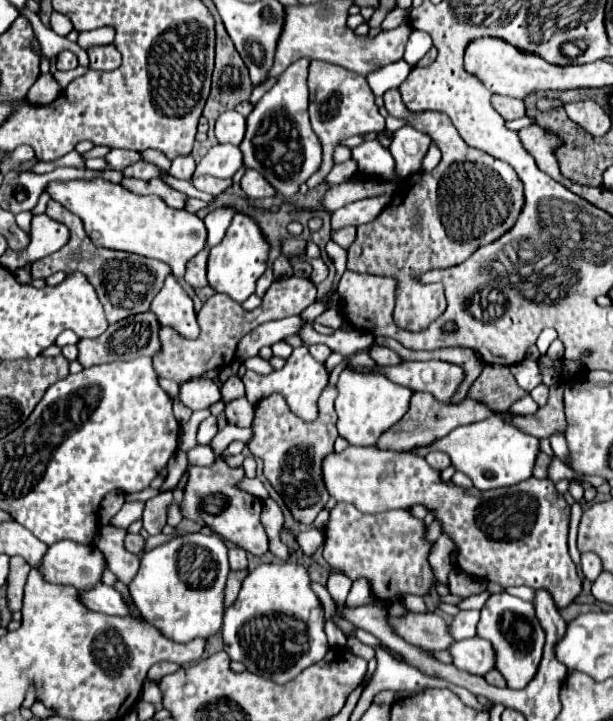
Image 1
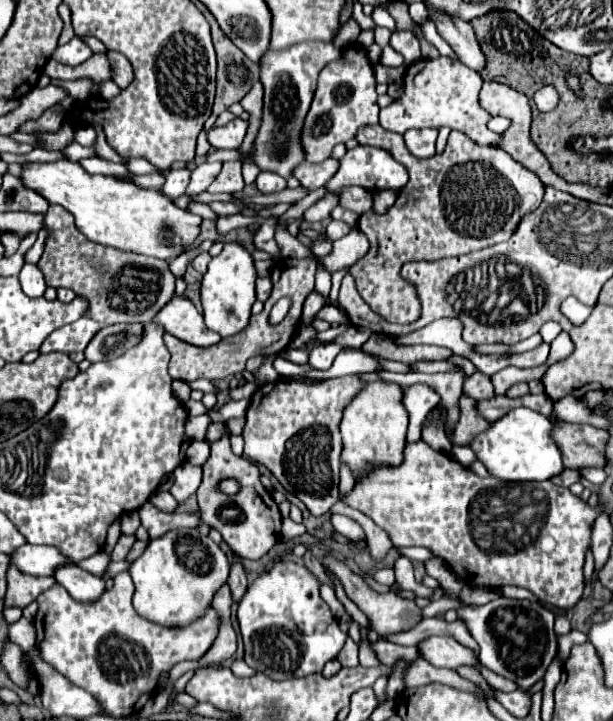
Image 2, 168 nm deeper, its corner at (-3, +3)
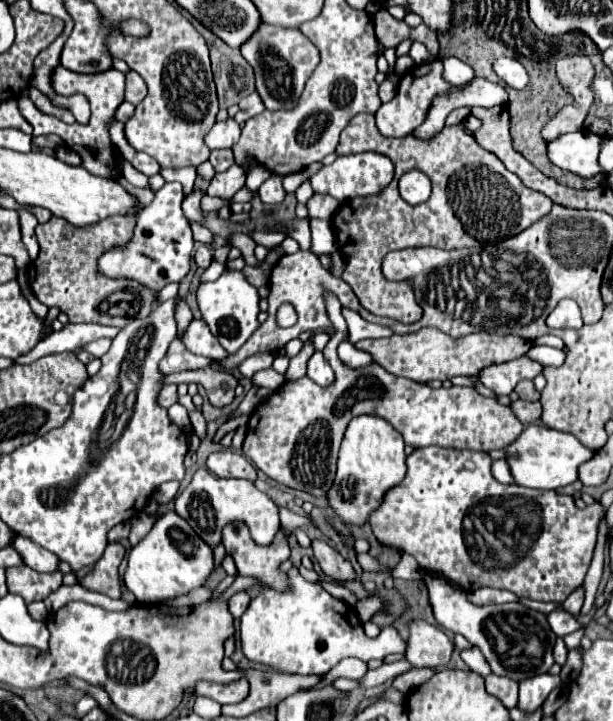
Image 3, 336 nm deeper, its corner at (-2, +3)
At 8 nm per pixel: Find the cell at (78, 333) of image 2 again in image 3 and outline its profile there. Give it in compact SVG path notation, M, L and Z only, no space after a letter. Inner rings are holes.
M67 324L63 330L53 332L45 340L41 340L31 352L13 360L13 364L31 364L39 356L55 354L55 352L79 352L83 344L97 338L115 338L117 328L107 328L99 324Z

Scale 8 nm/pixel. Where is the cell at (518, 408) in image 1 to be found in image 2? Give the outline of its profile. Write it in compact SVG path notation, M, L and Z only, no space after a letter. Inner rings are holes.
M524 406L512 408L500 420L490 422L490 426L484 432L476 434L468 446L474 450L476 458L486 466L488 474L500 480L548 480L564 468L560 450L550 438L550 420L540 412Z

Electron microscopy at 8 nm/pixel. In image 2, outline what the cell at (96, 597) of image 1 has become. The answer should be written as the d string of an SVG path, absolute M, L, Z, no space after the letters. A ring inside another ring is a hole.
M76 564L62 566L62 570L58 570L54 578L76 602L96 602L106 592L106 582L100 576L94 576Z

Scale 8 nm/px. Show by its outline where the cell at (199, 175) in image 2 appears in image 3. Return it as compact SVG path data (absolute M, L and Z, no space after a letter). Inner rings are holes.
M193 190L193 194L183 200L183 214L185 214L187 222L203 224L205 216L203 216L203 212L201 212L199 202L201 202L201 192L197 192L197 190Z

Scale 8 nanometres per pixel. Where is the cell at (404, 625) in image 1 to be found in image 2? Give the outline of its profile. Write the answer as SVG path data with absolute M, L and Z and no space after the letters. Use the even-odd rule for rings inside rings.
M326 556L326 558L322 560L322 564L328 566L328 568L340 578L340 582L342 582L342 586L344 586L348 598L368 616L368 620L370 620L370 630L374 630L380 638L386 636L386 634L392 636L392 634L406 632L406 630L410 630L410 628L414 628L416 624L422 622L422 610L418 608L418 604L416 604L414 600L406 600L406 598L402 598L402 596L398 596L398 594L394 594L394 592L388 592L388 594L378 594L378 592L374 592L372 588L366 586L366 582L364 582L358 574L352 574L346 564L334 560L332 556Z

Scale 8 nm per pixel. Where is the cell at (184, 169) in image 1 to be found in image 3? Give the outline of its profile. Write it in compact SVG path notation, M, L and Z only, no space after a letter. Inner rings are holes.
M169 182L155 192L149 208L137 214L137 226L125 246L115 246L97 258L97 272L113 280L135 280L143 288L161 292L169 282L181 282L191 266L193 234L181 210L183 190L181 184Z

